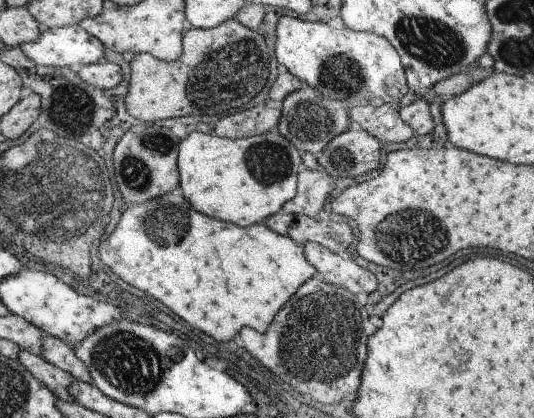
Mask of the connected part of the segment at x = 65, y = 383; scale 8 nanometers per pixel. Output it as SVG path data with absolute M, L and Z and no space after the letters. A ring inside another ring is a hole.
M27 350L18 351L18 360L23 364L25 369L34 375L53 395L63 401L75 402L69 393L68 387L72 381L76 379L66 371L51 365L46 359L41 356L36 356Z

